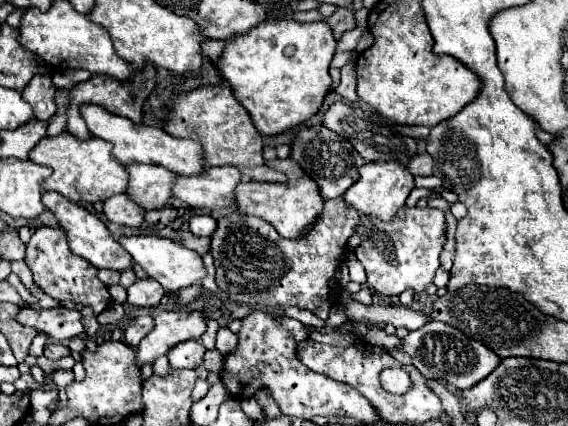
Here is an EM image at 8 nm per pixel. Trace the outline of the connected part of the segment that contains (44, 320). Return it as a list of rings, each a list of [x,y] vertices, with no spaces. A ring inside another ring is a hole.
[[[22,306],[16,314],[16,320],[26,326],[34,326],[40,332],[48,334],[56,342],[70,340],[74,336],[84,334],[82,316],[78,310],[66,310],[66,308],[32,308]]]

